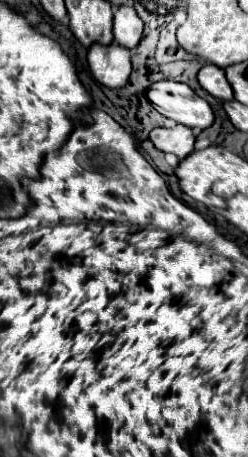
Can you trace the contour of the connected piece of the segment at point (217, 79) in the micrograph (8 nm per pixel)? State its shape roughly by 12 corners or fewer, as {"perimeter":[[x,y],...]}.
{"perimeter":[[206,64],[198,72],[200,86],[218,100],[232,100],[224,70]]}

